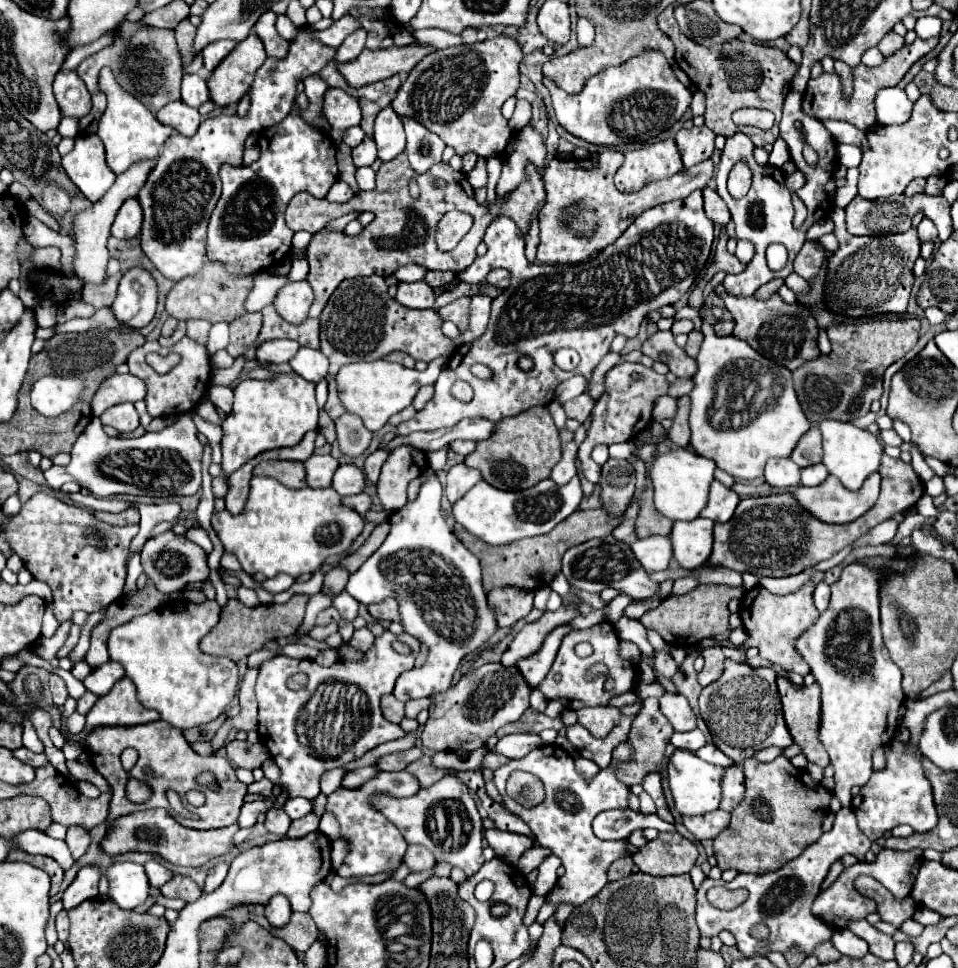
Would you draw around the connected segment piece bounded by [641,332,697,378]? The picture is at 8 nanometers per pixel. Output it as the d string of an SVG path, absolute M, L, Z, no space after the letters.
M657 332L657 334L649 336L643 342L641 352L651 356L653 360L665 362L669 366L669 370L681 378L691 378L697 370L695 360L689 358L687 352L675 344L671 332Z

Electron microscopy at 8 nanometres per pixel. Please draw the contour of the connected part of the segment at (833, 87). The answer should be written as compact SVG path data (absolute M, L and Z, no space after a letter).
M939 36L937 38L929 38L929 40L923 40L923 38L917 38L913 44L905 44L901 50L897 50L895 54L887 56L883 60L881 66L875 66L875 68L869 68L865 64L859 64L851 70L853 74L853 94L847 98L843 94L843 88L841 88L841 78L837 72L821 72L819 78L811 78L809 80L809 86L805 90L805 98L803 98L803 110L805 114L817 118L817 120L843 120L843 122L849 122L853 124L855 128L859 130L867 130L867 126L871 126L877 118L875 118L875 94L877 90L881 88L887 88L887 86L897 86L899 80L905 76L905 72L919 60L923 58L925 54L929 54L939 42Z

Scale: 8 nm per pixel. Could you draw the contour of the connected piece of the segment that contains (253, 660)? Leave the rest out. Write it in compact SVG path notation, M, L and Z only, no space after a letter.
M258 650L253 652L248 657L248 668L254 668L255 666L260 665L265 660L269 660L276 656L275 652L271 652L269 650Z

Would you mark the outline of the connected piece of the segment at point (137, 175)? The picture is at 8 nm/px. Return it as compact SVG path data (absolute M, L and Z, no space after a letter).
M155 158L153 160L143 160L143 162L137 162L133 164L127 172L119 174L115 184L103 194L101 200L97 200L95 204L91 204L87 210L79 212L75 218L73 218L73 230L71 230L71 238L73 238L73 244L75 244L75 260L73 260L73 274L83 280L83 284L103 284L107 274L107 262L109 262L109 252L107 252L107 238L109 238L109 230L111 230L111 224L121 208L121 204L129 198L137 198L139 190L143 188L143 184L147 182L147 174L155 168Z

